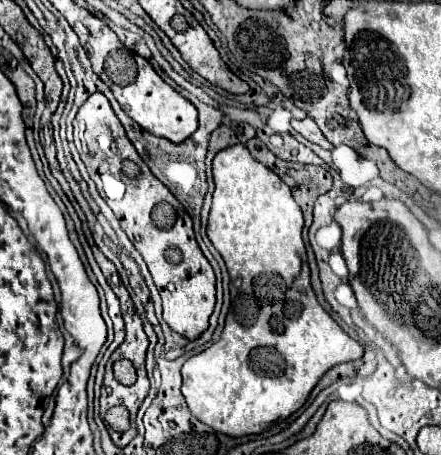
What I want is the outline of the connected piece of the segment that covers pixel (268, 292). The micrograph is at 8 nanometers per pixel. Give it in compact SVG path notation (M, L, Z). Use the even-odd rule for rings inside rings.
M241 144L217 152L213 158L213 180L215 192L207 236L227 264L233 288L231 306L221 338L183 364L181 392L195 418L211 426L215 432L237 438L261 434L267 424L289 418L307 402L311 390L329 368L361 358L363 346L345 334L323 310L311 288L311 278L303 278L303 214L293 200L289 186L275 172L257 162Z

